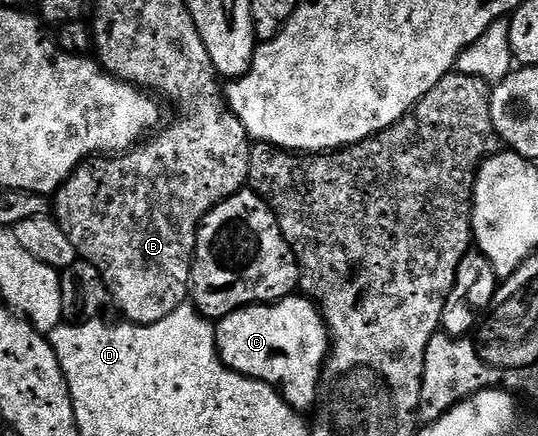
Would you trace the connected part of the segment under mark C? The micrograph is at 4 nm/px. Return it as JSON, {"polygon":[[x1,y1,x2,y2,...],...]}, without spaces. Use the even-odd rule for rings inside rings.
{"polygon":[[291,297,279,299,276,303,260,303,253,307,242,307,217,320,214,329,214,340,218,346,218,355,225,367,230,367,240,375,249,379,258,379,274,388,288,406,299,413,317,404,320,394,320,380,326,356,332,350,330,332,321,310,311,300,305,297]]}

